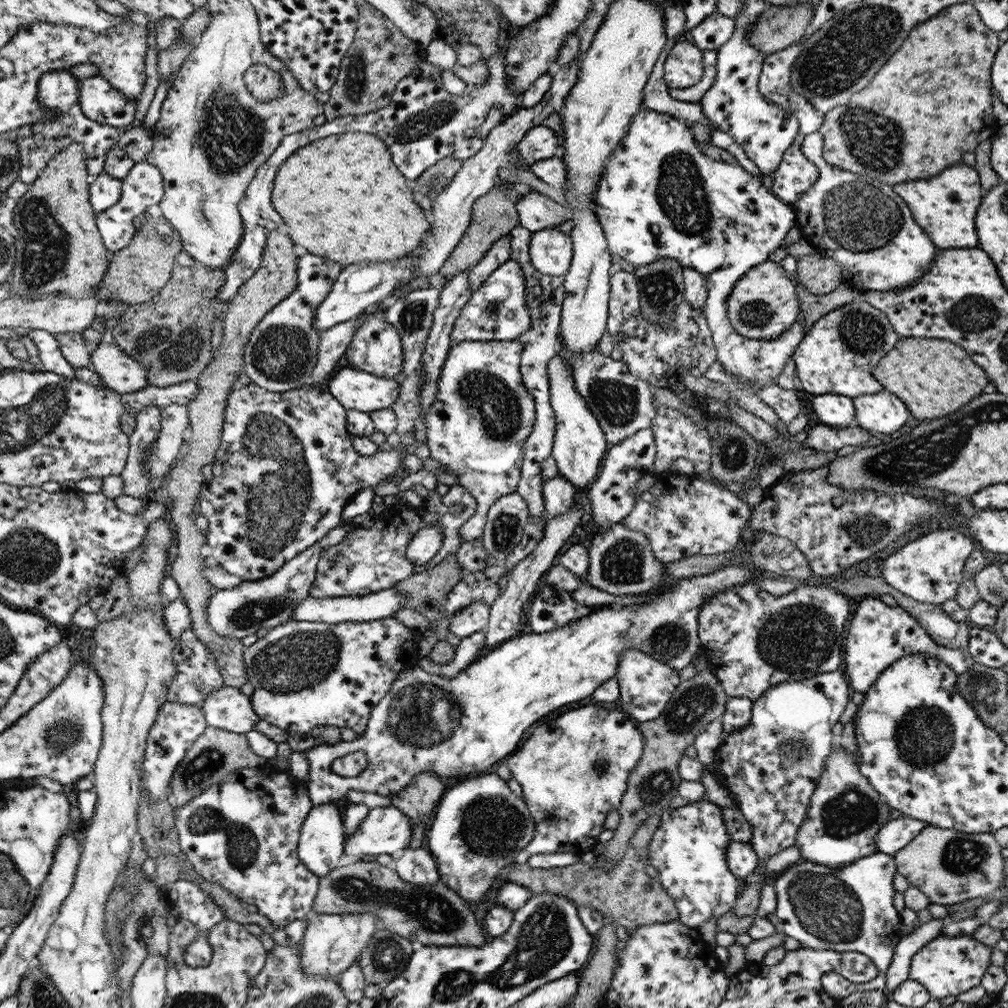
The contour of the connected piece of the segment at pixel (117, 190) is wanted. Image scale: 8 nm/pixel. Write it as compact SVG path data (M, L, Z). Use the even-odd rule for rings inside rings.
M108 171L98 173L89 185L89 199L96 213L103 213L106 209L116 204L121 197L122 181L114 178Z

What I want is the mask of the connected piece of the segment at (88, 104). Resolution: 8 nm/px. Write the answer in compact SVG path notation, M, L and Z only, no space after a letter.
M99 75L91 76L80 80L80 98L81 109L94 122L116 126L120 130L128 127L134 120L136 112L136 102L131 98L126 98L119 90Z

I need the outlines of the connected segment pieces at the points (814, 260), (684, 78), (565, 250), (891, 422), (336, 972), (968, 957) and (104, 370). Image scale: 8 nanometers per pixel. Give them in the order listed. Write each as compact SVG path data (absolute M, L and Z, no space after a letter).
M820 253L810 256L797 257L797 274L800 283L806 288L809 294L824 295L832 292L838 285L844 285L844 275L842 268L830 257L826 257Z
M688 38L676 43L664 63L664 80L669 88L694 86L703 75L703 50Z
M558 228L537 230L531 234L529 256L540 274L563 278L573 258L571 234L564 234Z
M886 390L878 394L854 397L853 403L854 423L865 431L876 432L876 434L890 434L900 430L910 416L904 402Z
M311 912L301 943L301 966L305 973L328 975L339 982L339 976L358 961L378 930L378 917L371 913L320 914Z
M938 935L927 942L913 957L910 965L910 979L926 987L933 999L958 996L974 986L983 983L983 976L991 965L990 955L994 948L981 944L971 935L945 937Z
M109 338L91 352L90 360L91 369L111 390L124 394L144 390L148 386L146 369Z

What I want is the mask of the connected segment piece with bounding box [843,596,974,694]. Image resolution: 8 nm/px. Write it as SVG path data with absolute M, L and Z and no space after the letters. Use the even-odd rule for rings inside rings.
M871 596L861 601L852 614L844 646L843 652L846 652L844 668L848 674L850 686L862 694L868 692L883 670L913 652L925 652L927 656L941 660L957 675L966 672L974 663L968 650L943 647L934 642L920 623L899 605L888 606Z

